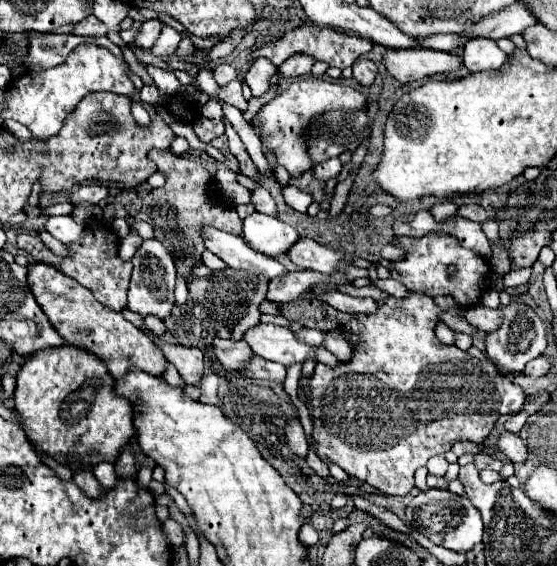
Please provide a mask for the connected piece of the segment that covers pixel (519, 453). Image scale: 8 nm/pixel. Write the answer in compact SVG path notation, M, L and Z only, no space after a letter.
M503 433L499 439L499 449L509 457L509 461L513 463L521 463L527 459L527 447L521 441L519 435L513 433Z

